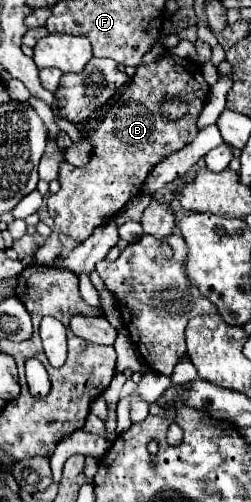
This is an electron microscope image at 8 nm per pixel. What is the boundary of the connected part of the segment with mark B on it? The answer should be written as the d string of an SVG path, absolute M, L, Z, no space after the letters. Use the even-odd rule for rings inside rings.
M165 53L149 65L139 65L133 81L121 91L117 101L107 109L99 127L87 135L93 145L91 161L85 167L73 167L71 163L61 165L59 183L61 191L47 199L49 215L55 221L55 233L65 233L71 239L83 243L91 237L93 229L111 219L125 203L141 193L141 187L149 171L165 157L197 135L197 117L207 101L209 85L203 79L201 65L191 63L191 59L181 59L177 55ZM179 93L189 103L189 113L173 123L167 123L161 113L161 99L165 95Z

